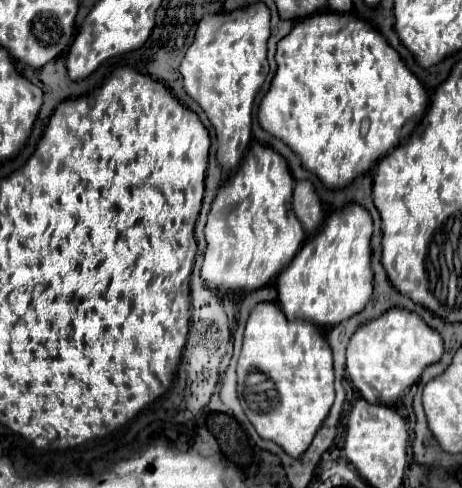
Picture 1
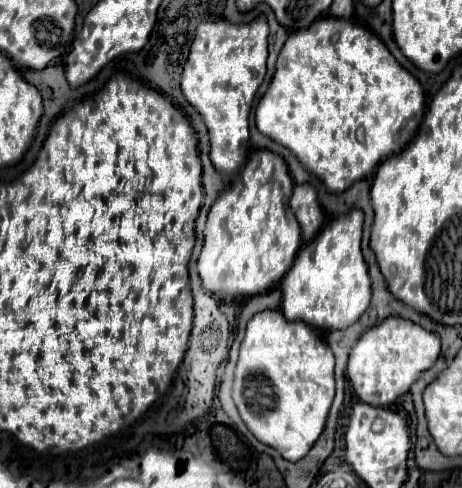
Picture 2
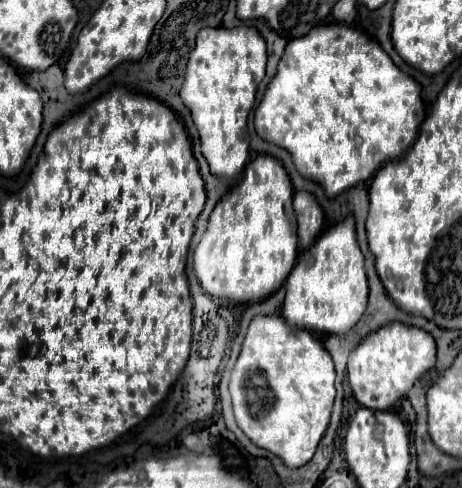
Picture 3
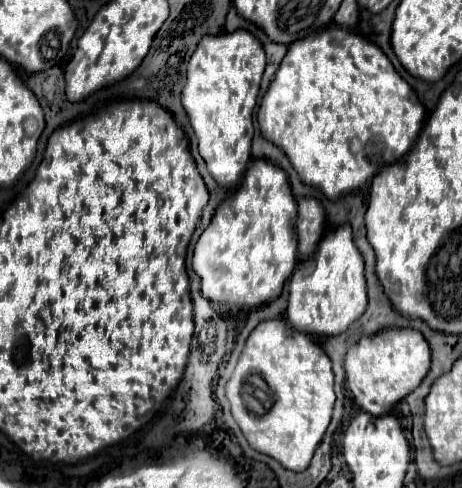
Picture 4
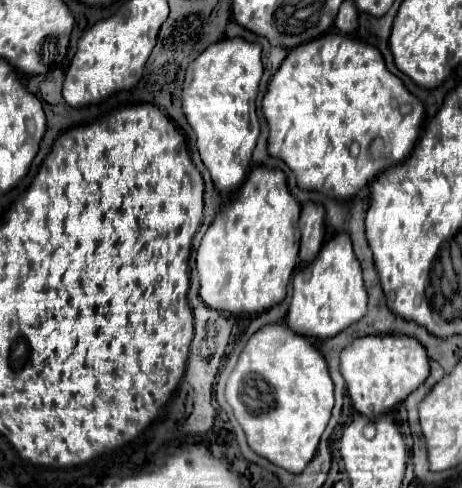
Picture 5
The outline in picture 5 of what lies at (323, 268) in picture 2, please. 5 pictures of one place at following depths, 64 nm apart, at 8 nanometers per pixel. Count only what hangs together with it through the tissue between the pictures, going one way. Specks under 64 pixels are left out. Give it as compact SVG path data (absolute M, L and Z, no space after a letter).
M336 234L328 240L316 260L302 266L292 280L292 302L288 308L286 322L290 330L304 338L332 338L348 326L356 324L366 314L366 288L362 282L362 270L354 256L348 234Z

